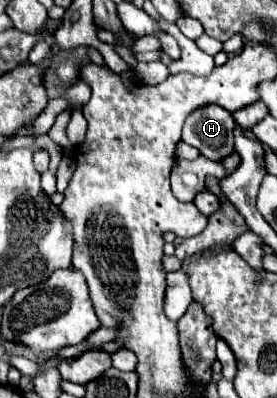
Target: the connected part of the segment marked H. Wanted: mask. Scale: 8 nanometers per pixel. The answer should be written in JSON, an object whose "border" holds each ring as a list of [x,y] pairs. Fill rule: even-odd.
{"border":[[[206,104],[190,112],[184,122],[182,140],[210,160],[222,160],[234,152],[234,118],[218,104]]]}

